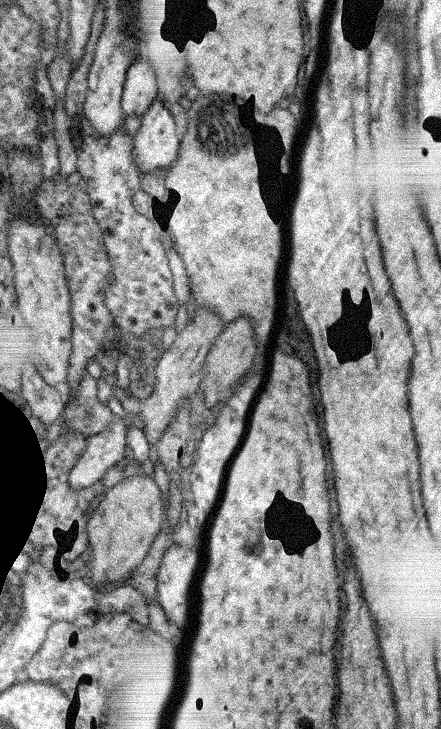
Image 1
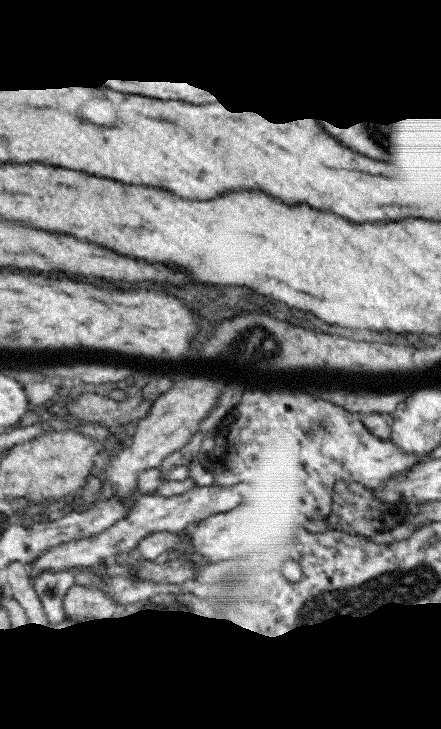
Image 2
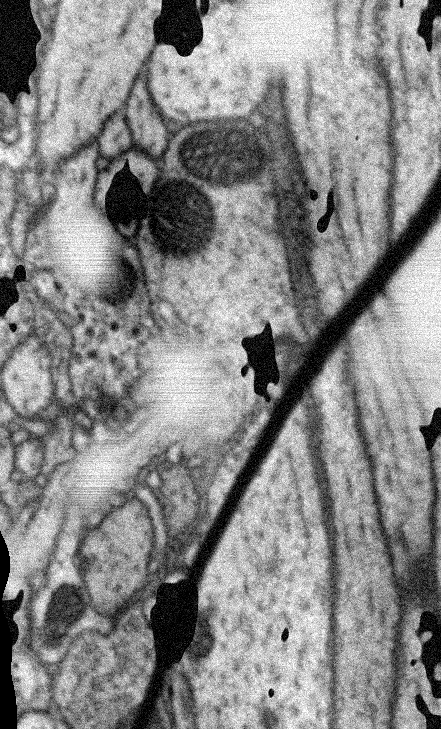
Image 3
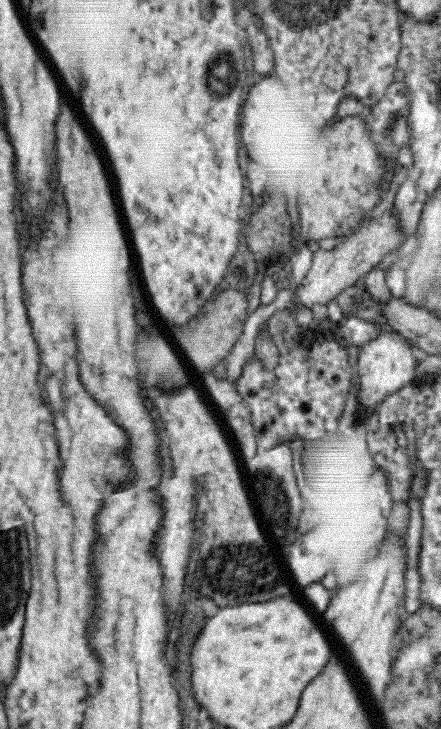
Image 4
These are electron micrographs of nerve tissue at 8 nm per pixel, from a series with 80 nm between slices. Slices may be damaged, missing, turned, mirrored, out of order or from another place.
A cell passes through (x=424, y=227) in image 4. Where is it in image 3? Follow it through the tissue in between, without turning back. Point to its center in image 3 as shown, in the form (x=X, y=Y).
(x=0, y=463)

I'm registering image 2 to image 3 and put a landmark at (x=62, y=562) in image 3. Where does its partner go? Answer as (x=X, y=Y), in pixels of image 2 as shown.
(x=26, y=535)

